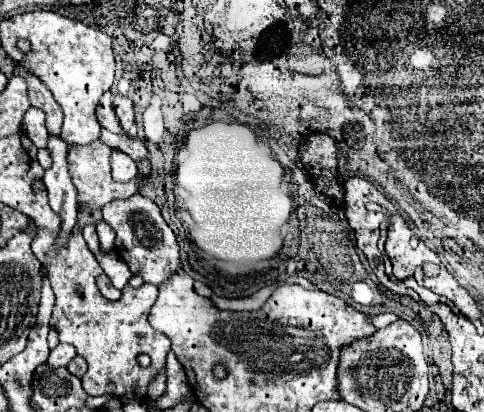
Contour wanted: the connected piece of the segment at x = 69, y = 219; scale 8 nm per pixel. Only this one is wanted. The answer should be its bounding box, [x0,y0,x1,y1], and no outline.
[44,137,78,241]

